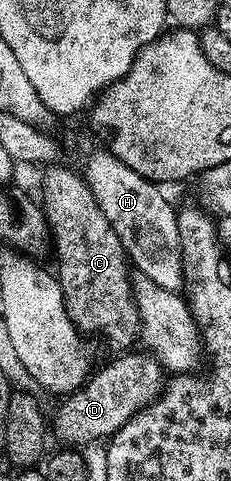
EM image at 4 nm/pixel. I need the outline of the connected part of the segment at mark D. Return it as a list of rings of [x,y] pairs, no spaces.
[[[136,350],[118,355],[99,372],[94,371],[80,389],[72,392],[55,416],[55,432],[71,446],[85,446],[107,440],[135,414],[158,397],[164,389],[165,370],[155,356]]]

